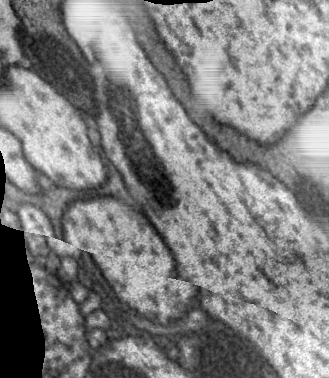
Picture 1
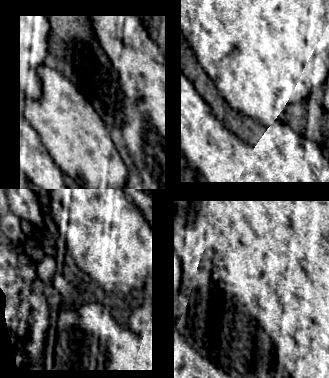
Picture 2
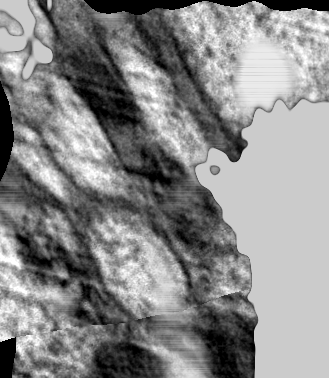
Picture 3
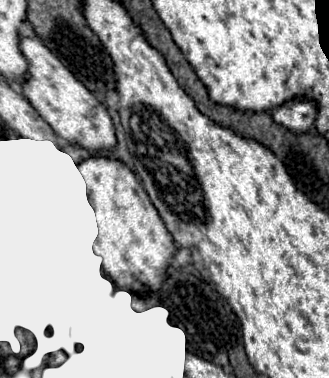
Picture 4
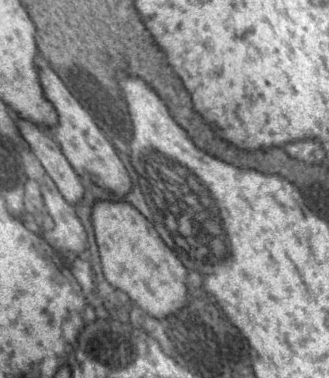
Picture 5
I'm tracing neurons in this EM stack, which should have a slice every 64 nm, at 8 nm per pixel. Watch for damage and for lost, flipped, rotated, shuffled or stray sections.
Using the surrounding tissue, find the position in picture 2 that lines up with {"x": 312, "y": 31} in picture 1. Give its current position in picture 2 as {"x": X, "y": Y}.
{"x": 326, "y": 9}

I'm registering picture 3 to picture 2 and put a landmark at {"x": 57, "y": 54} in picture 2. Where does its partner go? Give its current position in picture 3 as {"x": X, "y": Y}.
{"x": 57, "y": 52}

